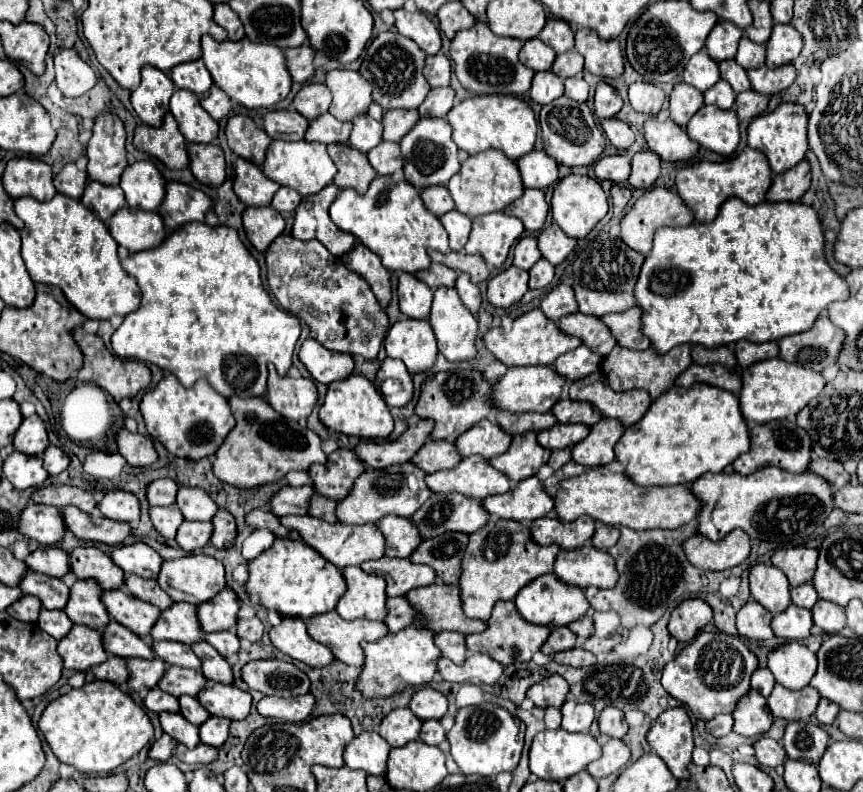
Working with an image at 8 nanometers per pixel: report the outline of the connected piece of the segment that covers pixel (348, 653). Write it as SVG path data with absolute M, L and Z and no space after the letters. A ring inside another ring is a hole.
M335 610L321 616L313 616L307 628L311 638L329 646L337 660L357 668L361 668L365 662L365 652L361 648L361 642L363 640L373 642L389 634L389 628L385 628L385 622L373 622L373 620L349 622L349 620L343 620Z

